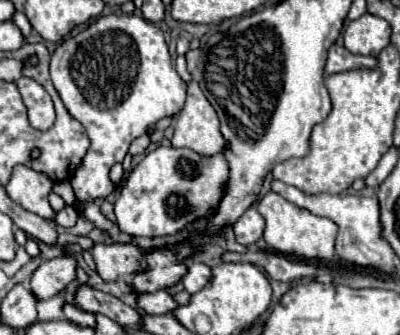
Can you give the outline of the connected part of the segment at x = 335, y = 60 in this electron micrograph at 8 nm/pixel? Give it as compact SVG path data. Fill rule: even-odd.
M331 45L329 49L329 59L325 65L325 73L333 75L333 73L341 73L341 71L349 71L349 69L375 69L377 67L377 57L365 57L365 55L353 55L351 51L347 51L341 45Z

